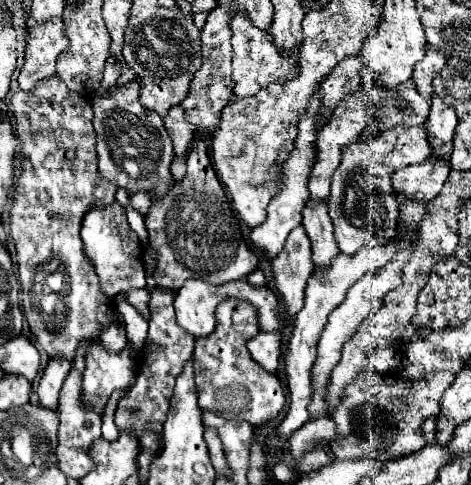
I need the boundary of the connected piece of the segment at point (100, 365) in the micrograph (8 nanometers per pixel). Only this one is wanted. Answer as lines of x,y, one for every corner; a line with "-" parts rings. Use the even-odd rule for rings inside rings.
92,344
82,378
84,404
102,414
108,396
118,388
126,388
134,376
136,366
134,360
130,360
130,346
120,354
110,354
104,352
100,344

